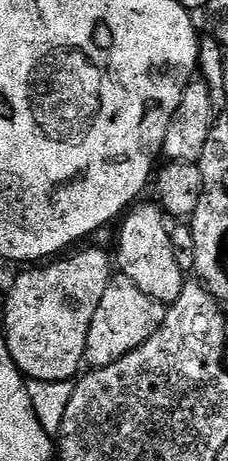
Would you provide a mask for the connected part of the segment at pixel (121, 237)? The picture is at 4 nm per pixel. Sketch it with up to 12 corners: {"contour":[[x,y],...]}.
{"contour":[[156,203],[133,204],[119,222],[121,274],[167,307],[186,273]]}

